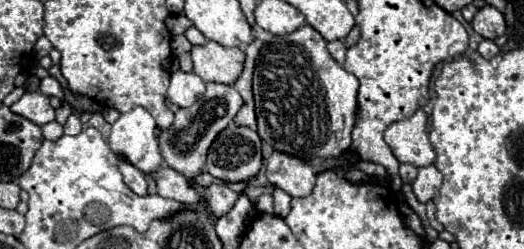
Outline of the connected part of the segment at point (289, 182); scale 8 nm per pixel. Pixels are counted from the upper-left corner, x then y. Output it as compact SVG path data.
M276 150L266 160L266 176L290 196L308 196L316 182L316 174L308 162Z

